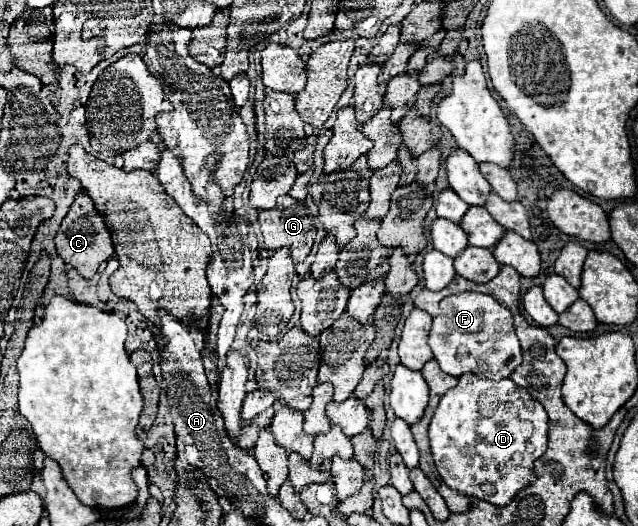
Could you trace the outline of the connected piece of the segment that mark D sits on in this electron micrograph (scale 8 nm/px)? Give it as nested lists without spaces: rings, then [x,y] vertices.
[[[466,373],[458,377],[458,385],[448,389],[432,415],[430,427],[430,447],[436,469],[444,483],[464,495],[478,497],[490,501],[494,505],[508,505],[512,497],[526,485],[530,485],[534,477],[532,463],[546,451],[548,441],[548,415],[544,407],[530,397],[530,393],[510,379],[488,379],[482,375]]]

